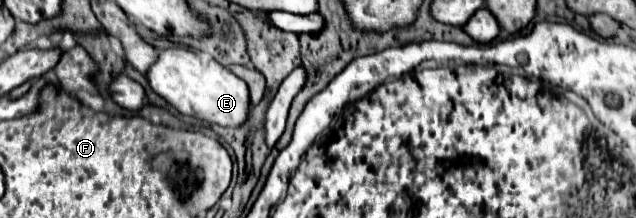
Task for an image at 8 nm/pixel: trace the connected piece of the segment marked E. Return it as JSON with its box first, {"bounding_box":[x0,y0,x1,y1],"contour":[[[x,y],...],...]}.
{"bounding_box":[148,46,248,126],"contour":[[[184,46],[158,50],[156,62],[148,68],[150,88],[172,104],[180,114],[208,120],[220,126],[238,126],[248,116],[248,86],[216,60],[204,60]]]}

